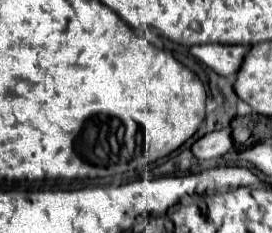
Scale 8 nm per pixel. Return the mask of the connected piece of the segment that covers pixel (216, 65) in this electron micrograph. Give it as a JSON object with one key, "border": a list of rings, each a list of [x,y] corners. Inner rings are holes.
{"border":[[[220,43],[190,47],[190,53],[198,61],[208,65],[214,73],[218,73],[222,77],[234,75],[240,69],[246,51],[248,51],[248,47],[244,47],[244,45],[220,45]]]}

